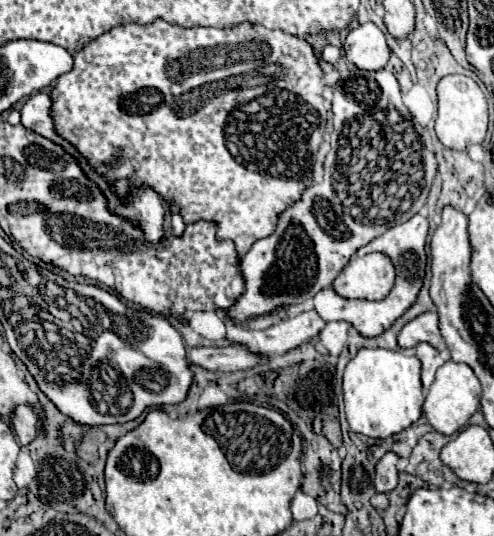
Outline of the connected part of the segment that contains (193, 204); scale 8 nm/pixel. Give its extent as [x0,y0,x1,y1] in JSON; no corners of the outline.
[50,18,326,258]

